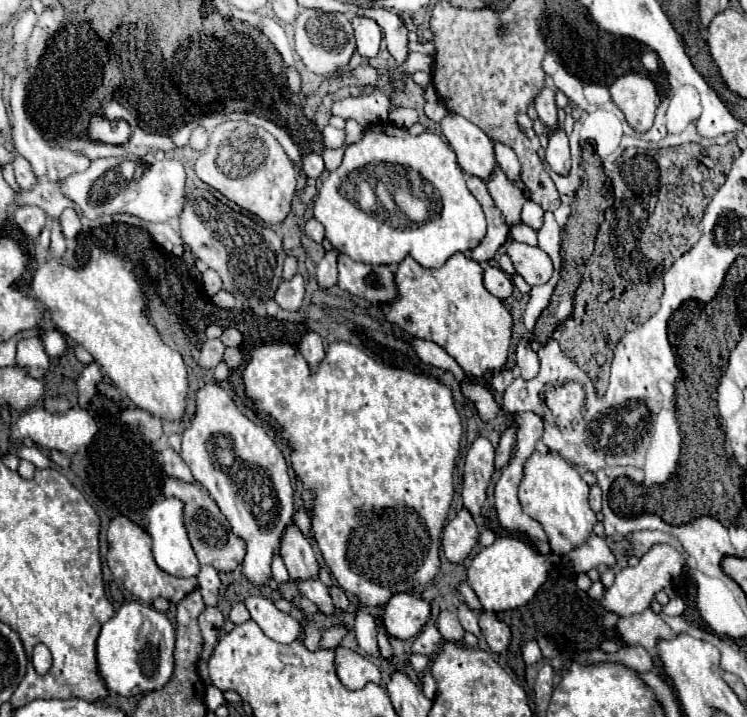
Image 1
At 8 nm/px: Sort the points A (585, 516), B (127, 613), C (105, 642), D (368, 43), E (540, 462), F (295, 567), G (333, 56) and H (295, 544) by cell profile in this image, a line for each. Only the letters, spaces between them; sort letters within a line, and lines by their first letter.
A E
B C
D
F H
G

